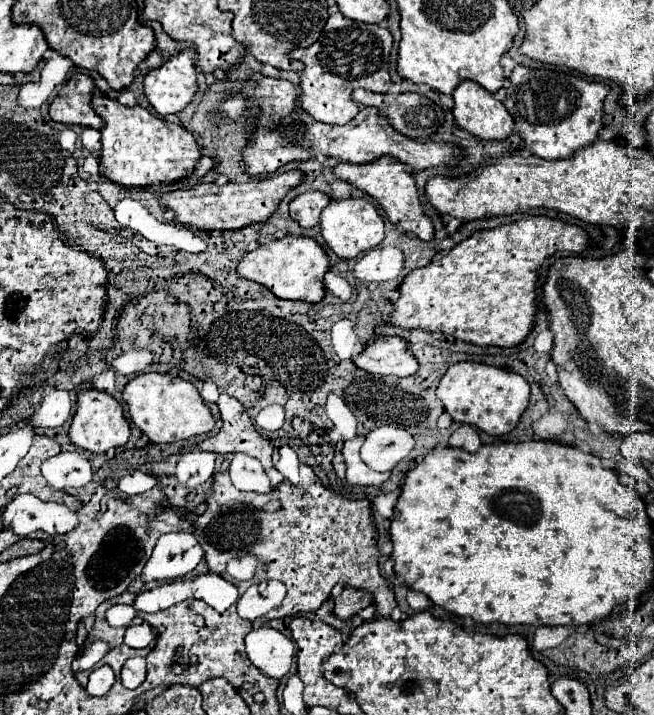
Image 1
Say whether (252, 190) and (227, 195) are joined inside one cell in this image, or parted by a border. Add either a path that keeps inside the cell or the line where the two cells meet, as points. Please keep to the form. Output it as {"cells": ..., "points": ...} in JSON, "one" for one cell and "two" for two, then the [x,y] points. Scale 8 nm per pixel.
{"cells":"one","points":[[228,197]]}

